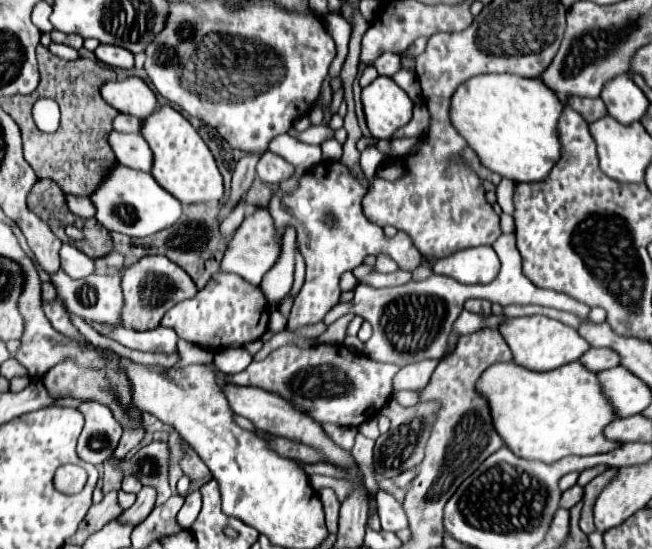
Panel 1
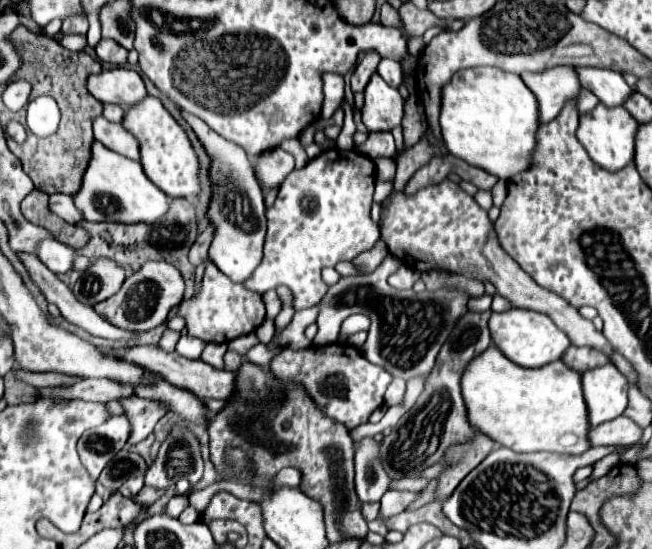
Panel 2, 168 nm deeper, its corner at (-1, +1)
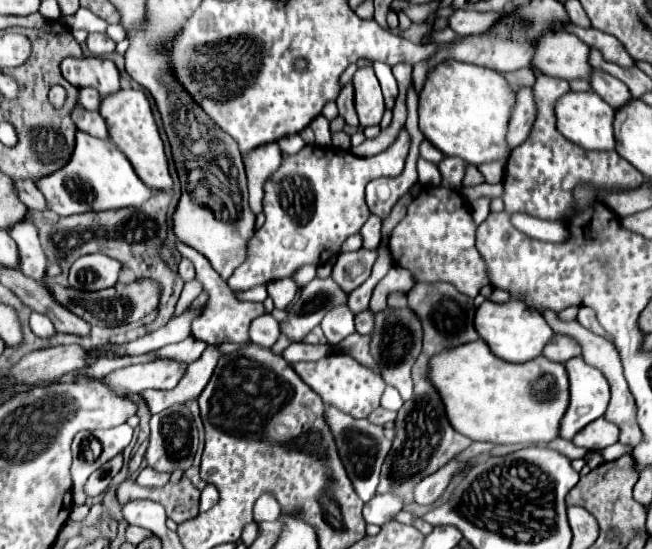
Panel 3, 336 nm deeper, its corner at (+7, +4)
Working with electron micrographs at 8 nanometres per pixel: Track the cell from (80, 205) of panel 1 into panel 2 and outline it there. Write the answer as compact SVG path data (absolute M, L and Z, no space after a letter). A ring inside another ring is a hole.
M51 194L49 206L57 216L61 216L63 220L67 220L71 224L77 224L77 222L83 220L81 210L77 210L73 196L69 196L69 194Z

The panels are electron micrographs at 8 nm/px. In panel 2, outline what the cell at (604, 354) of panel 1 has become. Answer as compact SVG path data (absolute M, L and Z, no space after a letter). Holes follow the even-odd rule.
M569 346L569 350L565 350L561 360L577 372L585 372L585 370L591 370L597 366L605 366L609 362L609 358L603 352L599 352L595 348L579 348L579 346Z

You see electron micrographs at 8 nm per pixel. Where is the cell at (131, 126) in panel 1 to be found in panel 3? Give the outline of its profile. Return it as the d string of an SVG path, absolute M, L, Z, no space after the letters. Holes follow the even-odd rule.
M81 87L79 89L79 105L89 109L89 111L97 111L101 103L101 95L97 95L97 91L93 91L91 87Z

